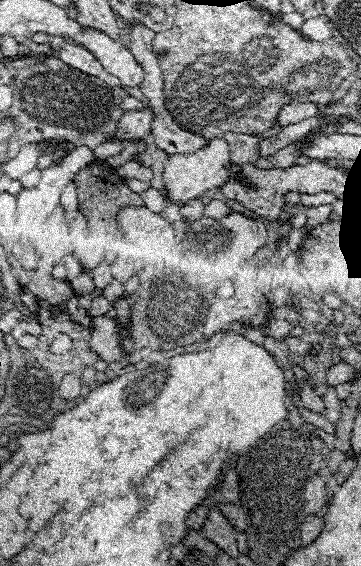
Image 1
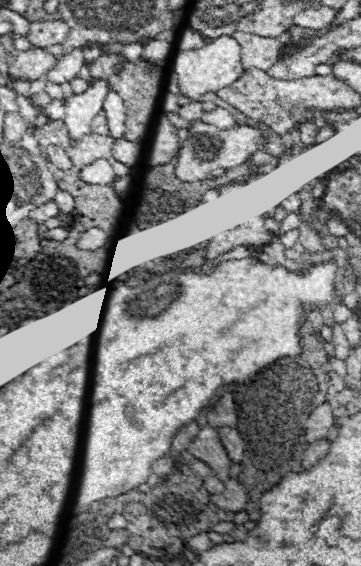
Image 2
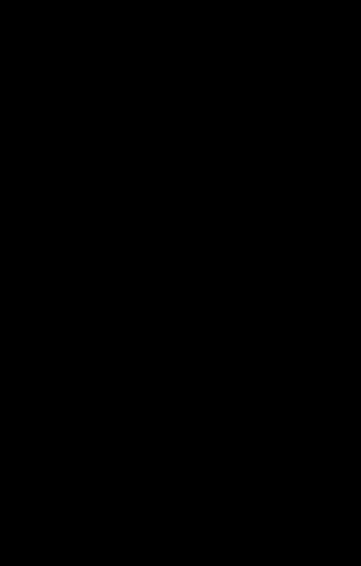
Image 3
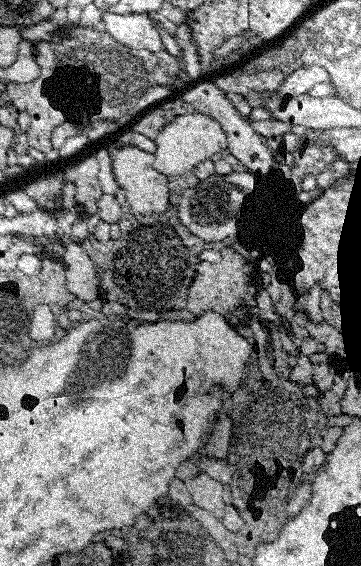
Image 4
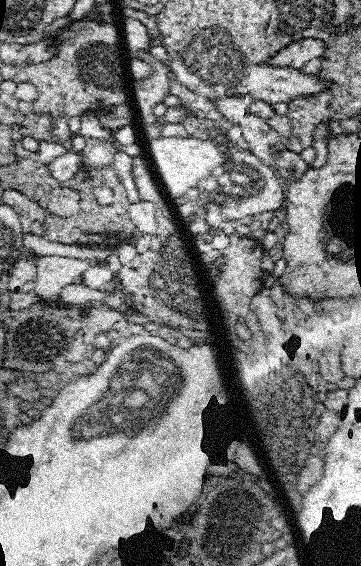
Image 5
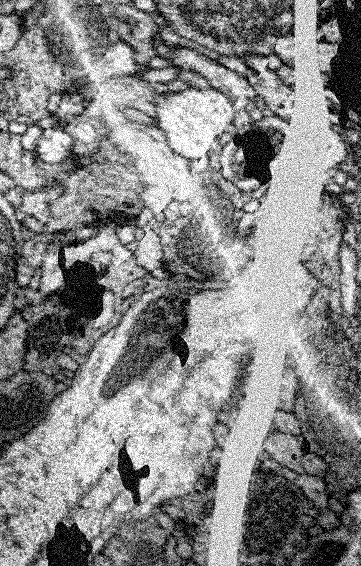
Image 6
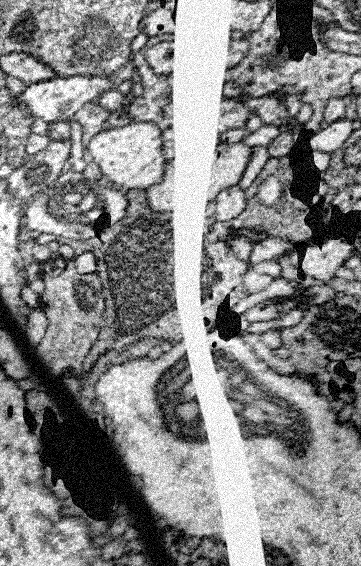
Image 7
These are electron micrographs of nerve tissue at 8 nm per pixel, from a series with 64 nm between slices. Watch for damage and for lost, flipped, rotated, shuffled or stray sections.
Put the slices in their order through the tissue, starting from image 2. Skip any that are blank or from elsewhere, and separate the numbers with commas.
2, 1, 4, 6, 5, 7

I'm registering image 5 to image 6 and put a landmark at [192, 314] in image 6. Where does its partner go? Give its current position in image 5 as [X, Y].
[187, 365]

